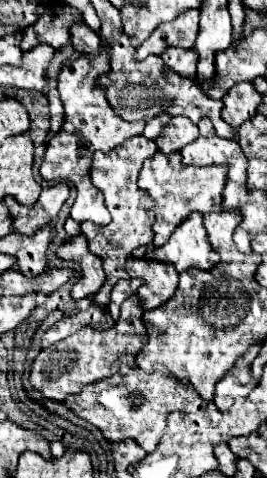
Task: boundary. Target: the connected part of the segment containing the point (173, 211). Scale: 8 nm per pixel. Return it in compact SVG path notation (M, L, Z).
M156 153L154 157L144 161L140 171L138 185L154 199L156 223L154 223L154 245L162 247L174 229L194 211L206 215L210 211L222 211L222 191L226 185L226 167L210 165L210 167L194 167L182 165L180 153Z

